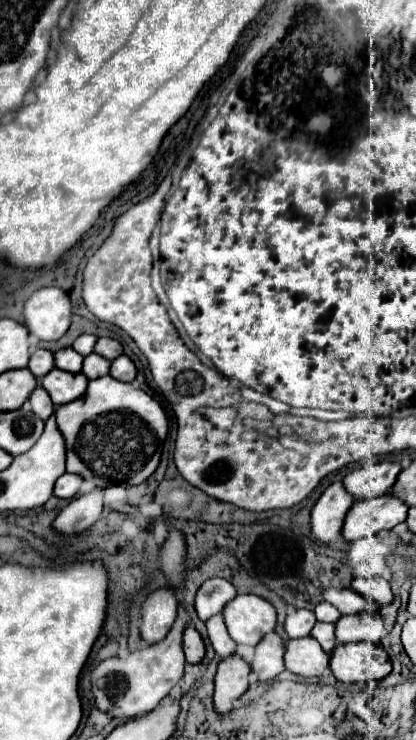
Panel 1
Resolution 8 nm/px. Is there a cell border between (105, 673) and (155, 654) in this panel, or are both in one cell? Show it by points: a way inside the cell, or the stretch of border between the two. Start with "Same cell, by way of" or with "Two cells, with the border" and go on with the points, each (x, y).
Same cell, by way of (129, 667)

